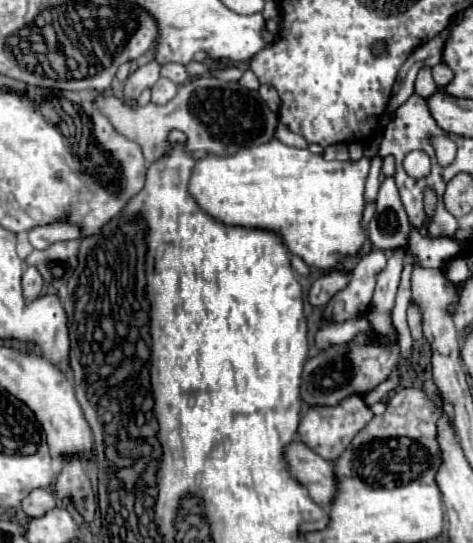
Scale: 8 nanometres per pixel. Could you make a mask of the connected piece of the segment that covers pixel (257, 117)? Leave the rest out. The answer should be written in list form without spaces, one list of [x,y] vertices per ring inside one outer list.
[[[214,76],[192,78],[178,88],[178,94],[164,106],[146,104],[130,106],[116,96],[98,94],[94,98],[96,108],[112,122],[118,134],[142,146],[144,158],[154,162],[170,150],[168,132],[178,128],[188,136],[186,148],[192,154],[216,154],[228,156],[244,146],[258,146],[274,140],[278,116],[262,102],[258,92],[250,92],[238,82],[222,82]]]

